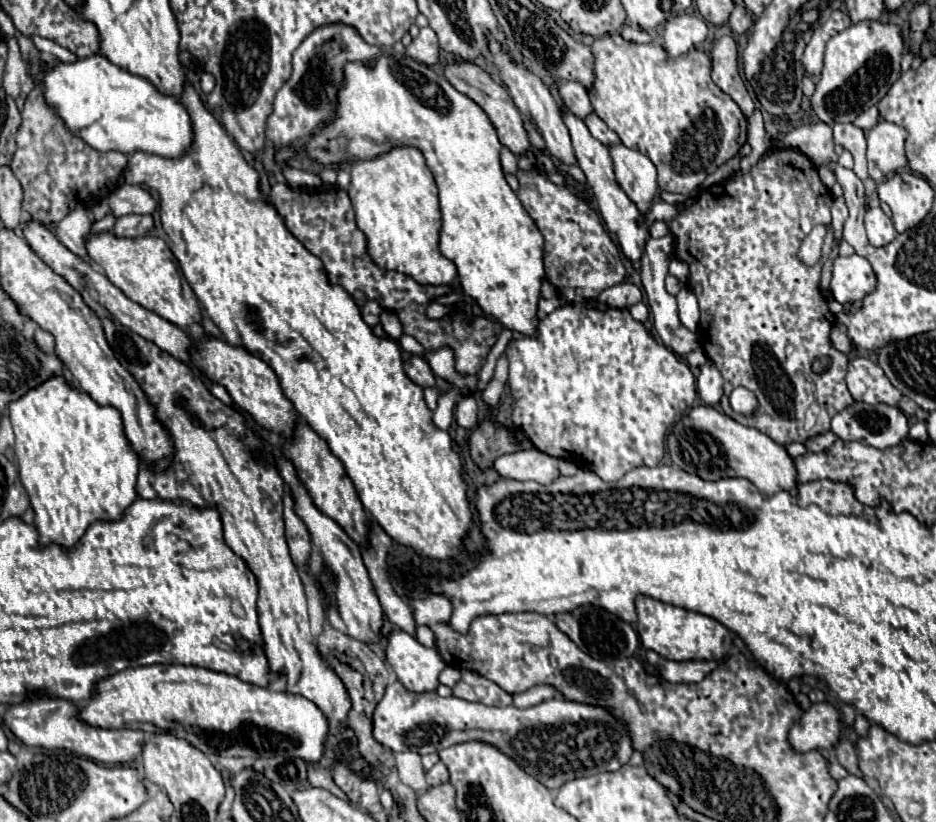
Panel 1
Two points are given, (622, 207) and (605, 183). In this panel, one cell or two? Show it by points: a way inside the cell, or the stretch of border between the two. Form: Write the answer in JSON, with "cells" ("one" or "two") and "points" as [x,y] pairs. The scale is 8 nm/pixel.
{"cells":"one","points":[[622,204]]}

